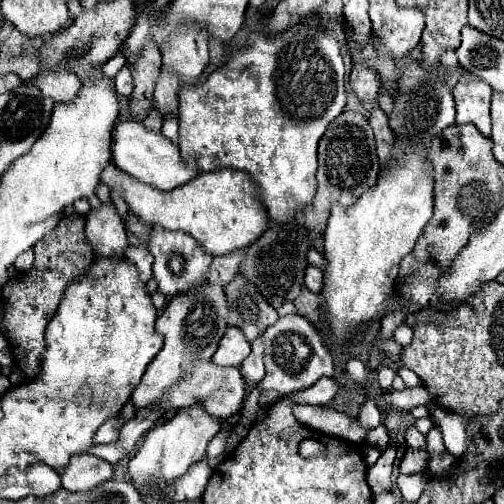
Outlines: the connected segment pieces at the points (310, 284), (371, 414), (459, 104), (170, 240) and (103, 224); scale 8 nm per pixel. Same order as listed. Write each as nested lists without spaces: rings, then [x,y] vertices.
[[[308,265],[308,269],[306,269],[306,287],[312,291],[312,293],[316,293],[316,295],[320,295],[322,293],[322,279],[324,279],[324,275],[322,275],[322,271],[318,269],[318,267],[312,267],[312,265]]]
[[[367,400],[359,408],[357,419],[369,429],[374,429],[381,423],[380,411],[373,400]]]
[[[464,73],[452,93],[456,101],[456,123],[472,123],[484,137],[490,137],[492,87],[478,77]]]
[[[154,227],[150,233],[150,253],[154,255],[154,279],[158,281],[158,291],[162,291],[168,299],[180,293],[190,291],[196,285],[202,285],[206,281],[208,267],[212,263],[212,255],[194,241],[188,233],[182,231],[168,231],[162,227]]]
[[[102,203],[86,215],[86,237],[98,257],[120,259],[128,245],[124,221],[112,203]]]

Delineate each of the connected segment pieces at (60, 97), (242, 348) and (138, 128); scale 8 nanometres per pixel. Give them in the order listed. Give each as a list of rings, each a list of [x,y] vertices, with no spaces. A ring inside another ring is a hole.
[[[46,69],[40,71],[32,83],[42,91],[42,95],[54,99],[56,103],[72,101],[80,89],[80,79],[70,71]]]
[[[230,327],[222,337],[218,351],[214,353],[212,361],[222,367],[240,367],[240,363],[250,355],[250,343],[242,335],[240,329]]]
[[[128,121],[128,123],[118,123],[112,131],[112,155],[114,163],[118,167],[132,175],[134,179],[148,183],[152,187],[158,187],[160,191],[172,191],[176,187],[186,185],[190,179],[194,179],[200,169],[196,163],[182,163],[182,155],[176,143],[166,139],[162,133],[154,133],[146,129],[142,123]]]

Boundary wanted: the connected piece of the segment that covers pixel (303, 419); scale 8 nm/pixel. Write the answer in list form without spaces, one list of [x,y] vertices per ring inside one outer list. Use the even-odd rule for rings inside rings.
[[[292,405],[294,417],[308,429],[316,429],[328,437],[344,439],[350,443],[362,443],[368,429],[362,427],[356,419],[334,411],[330,407],[310,407],[310,405]]]

